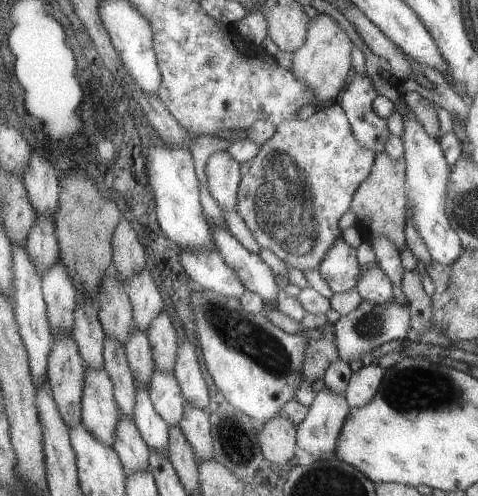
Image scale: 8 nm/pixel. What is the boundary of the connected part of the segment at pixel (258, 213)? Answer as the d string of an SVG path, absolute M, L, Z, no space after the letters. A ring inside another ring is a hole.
M339 101L325 104L320 107L315 114L304 121L297 119L286 120L282 122L275 131L275 134L261 147L260 152L255 158L241 164L241 184L239 187L237 205L237 212L242 220L245 222L251 235L255 238L260 247L271 251L284 264L290 265L294 269L299 269L300 272L310 272L310 270L319 270L322 262L327 258L332 246L342 237L342 230L340 230L340 218L351 211L353 199L360 186L366 181L366 178L372 173L375 166L376 152L364 147L362 143L358 143L353 134L350 120L348 120L347 112L341 106Z

